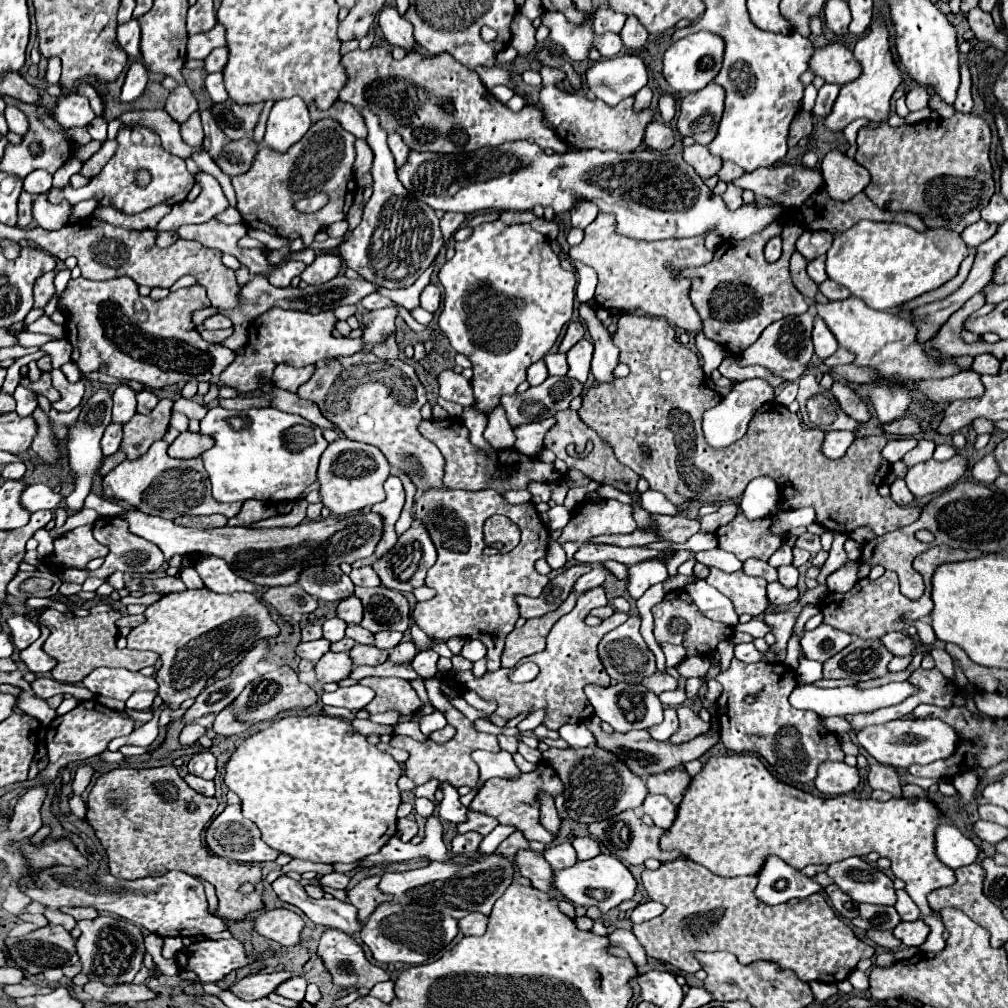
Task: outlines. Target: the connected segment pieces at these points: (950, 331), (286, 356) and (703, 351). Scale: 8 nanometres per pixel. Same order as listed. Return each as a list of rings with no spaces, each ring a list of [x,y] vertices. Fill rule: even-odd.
[[[982,294],[972,296],[972,298],[970,298],[960,310],[956,310],[956,312],[948,318],[948,322],[938,330],[936,338],[932,340],[932,348],[940,350],[940,354],[942,354],[942,356],[948,356],[948,358],[952,358],[952,356],[964,356],[964,354],[976,356],[976,354],[982,354],[982,352],[990,352],[990,354],[992,354],[992,344],[964,344],[964,342],[960,340],[960,336],[958,336],[964,320],[966,320],[972,312],[976,312],[978,308],[982,308],[982,306],[984,306],[984,296],[982,296]]]
[[[272,308],[252,326],[248,328],[248,344],[244,348],[242,356],[236,356],[236,360],[220,374],[218,384],[230,386],[238,392],[252,392],[258,388],[258,380],[270,380],[272,370],[280,362],[292,362],[294,366],[308,366],[308,364],[318,364],[334,356],[350,356],[360,352],[362,342],[360,340],[346,340],[346,338],[334,338],[334,314],[320,312],[320,314],[308,314],[308,312],[298,312],[298,310],[282,310],[282,308]]]
[[[698,334],[696,336],[696,348],[698,348],[698,354],[702,358],[702,368],[704,368],[704,374],[710,376],[722,362],[722,346],[714,340],[708,340],[706,336]]]

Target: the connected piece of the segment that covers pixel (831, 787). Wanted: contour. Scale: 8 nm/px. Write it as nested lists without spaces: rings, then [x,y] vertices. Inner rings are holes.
[[[824,762],[818,768],[814,784],[824,796],[850,794],[858,786],[858,770],[844,762]]]

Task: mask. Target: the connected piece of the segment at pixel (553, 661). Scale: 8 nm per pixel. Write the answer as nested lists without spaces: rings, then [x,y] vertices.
[[[594,588],[594,590],[588,590],[586,594],[582,594],[576,602],[576,608],[562,616],[554,626],[552,630],[548,632],[548,638],[546,638],[546,648],[534,656],[528,656],[519,661],[518,665],[526,662],[534,662],[540,666],[540,674],[532,680],[532,682],[526,682],[526,684],[512,684],[510,682],[508,674],[512,669],[500,668],[496,672],[486,672],[482,678],[474,678],[472,676],[472,670],[468,672],[460,672],[456,674],[456,682],[468,690],[474,690],[476,694],[480,694],[480,698],[484,700],[496,700],[498,708],[496,708],[496,716],[504,718],[504,720],[512,720],[520,714],[534,714],[534,710],[546,710],[546,718],[544,718],[544,726],[548,730],[558,730],[560,726],[564,724],[578,724],[578,722],[584,722],[586,718],[592,716],[592,712],[584,712],[586,706],[588,706],[588,698],[584,694],[584,686],[588,684],[598,684],[598,686],[608,686],[610,684],[610,678],[608,674],[604,672],[604,666],[598,658],[598,652],[596,652],[596,646],[600,642],[600,638],[614,630],[616,626],[620,626],[628,614],[626,612],[616,612],[612,614],[610,618],[606,618],[600,626],[596,628],[590,628],[584,624],[584,618],[588,616],[588,612],[592,608],[598,608],[598,606],[606,606],[608,600],[606,600],[606,594],[604,594],[604,588]]]

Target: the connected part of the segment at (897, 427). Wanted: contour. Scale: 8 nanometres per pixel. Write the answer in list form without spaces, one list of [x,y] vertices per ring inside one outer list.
[[[900,418],[892,424],[884,426],[884,432],[890,434],[902,434],[902,436],[910,436],[910,434],[918,434],[920,432],[920,424],[914,418]]]

